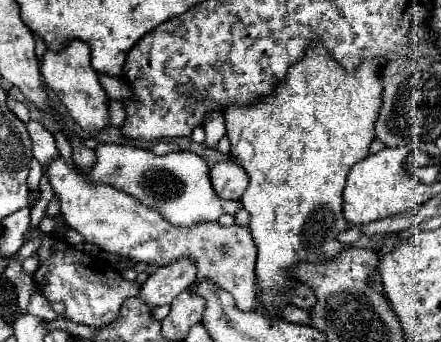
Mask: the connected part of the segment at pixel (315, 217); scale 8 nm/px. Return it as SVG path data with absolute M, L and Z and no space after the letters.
M310 48L308 54L306 54L306 58L304 58L302 62L290 66L288 76L286 76L286 82L280 84L278 90L276 90L270 98L266 98L266 100L262 100L262 102L256 102L256 106L238 106L238 104L234 104L234 106L228 106L226 112L224 112L224 116L226 116L226 134L228 134L230 144L232 144L230 154L236 158L236 162L238 162L238 164L248 172L248 176L250 176L250 186L246 188L246 192L244 192L244 196L242 196L240 202L242 202L242 206L250 212L250 234L252 234L256 246L258 246L256 276L258 276L258 286L260 286L260 294L262 294L262 296L260 296L260 306L262 306L262 312L264 312L266 316L270 316L270 318L278 316L280 310L282 310L284 306L290 306L290 304L292 304L292 292L294 292L294 288L300 284L300 282L290 274L290 270L292 270L296 264L300 264L300 262L324 264L324 262L328 262L328 260L334 260L336 254L342 252L342 250L346 248L346 246L344 246L342 242L338 242L338 238L336 238L340 232L344 232L344 230L348 228L348 222L346 222L344 216L342 216L342 190L344 190L344 182L346 182L348 170L350 170L356 162L360 162L362 158L368 156L368 146L370 146L370 142L374 140L374 122L376 122L376 118L378 118L378 110L380 110L380 104L382 104L382 98L380 98L380 94L382 94L382 86L380 86L382 74L380 74L380 72L382 72L382 70L380 70L374 62L370 62L370 60L368 60L368 62L362 62L362 64L358 66L356 72L346 72L344 68L340 68L340 66L336 64L336 60L334 60L326 50L320 50L320 48L312 50L312 48Z

